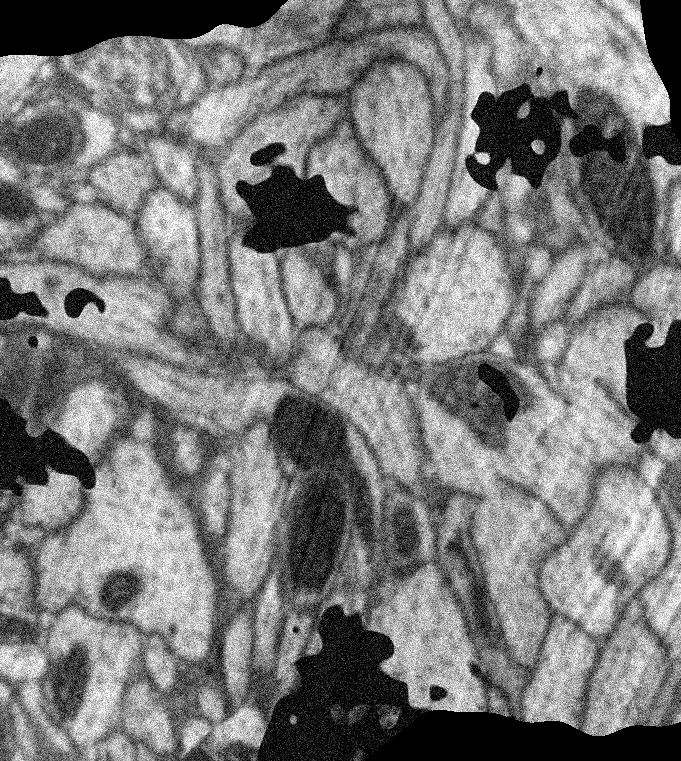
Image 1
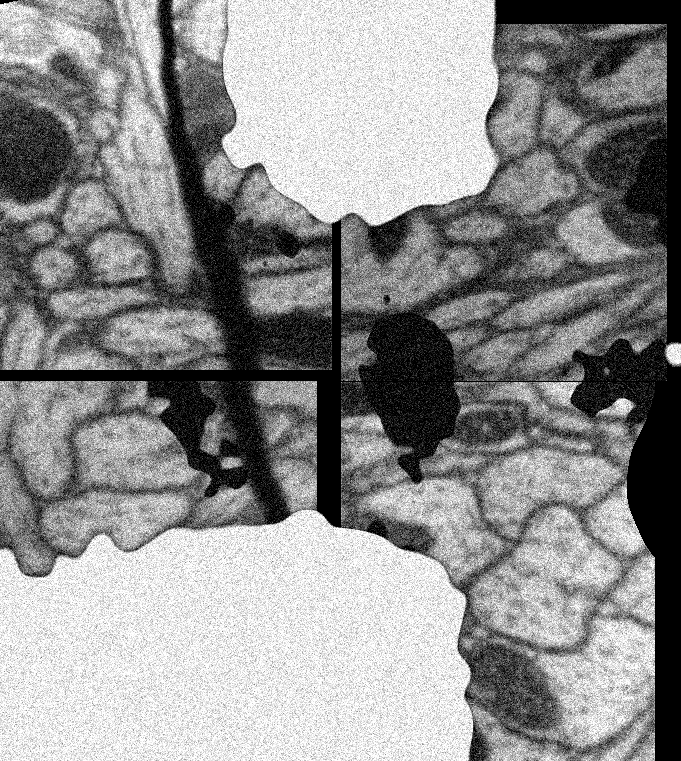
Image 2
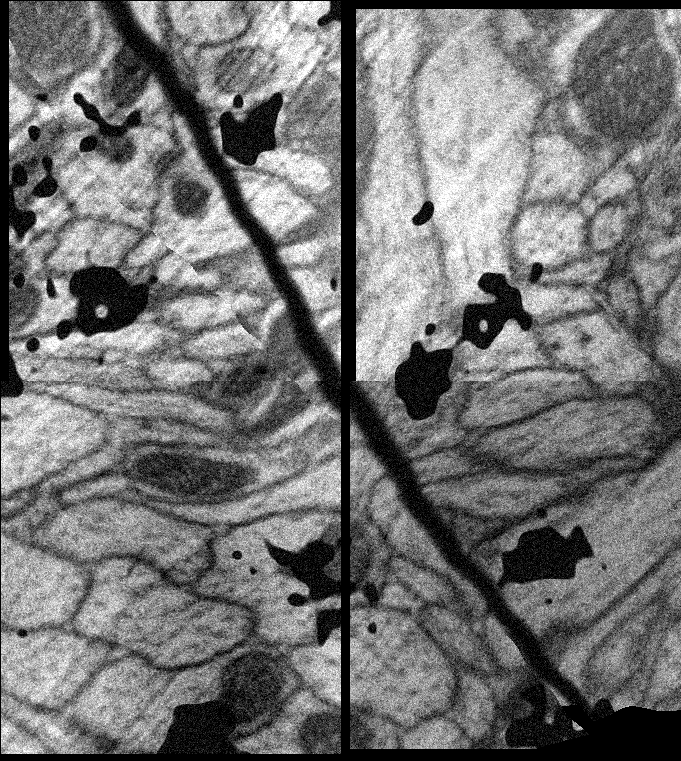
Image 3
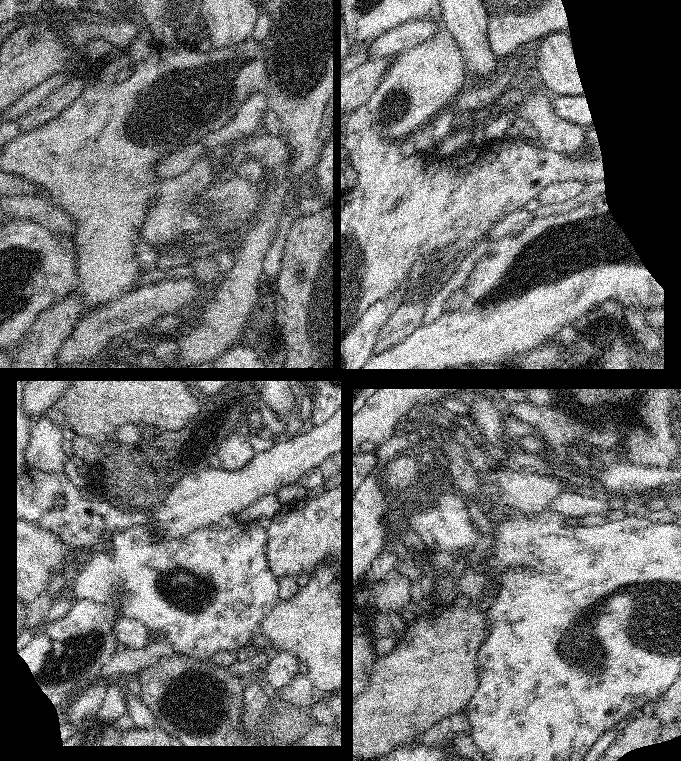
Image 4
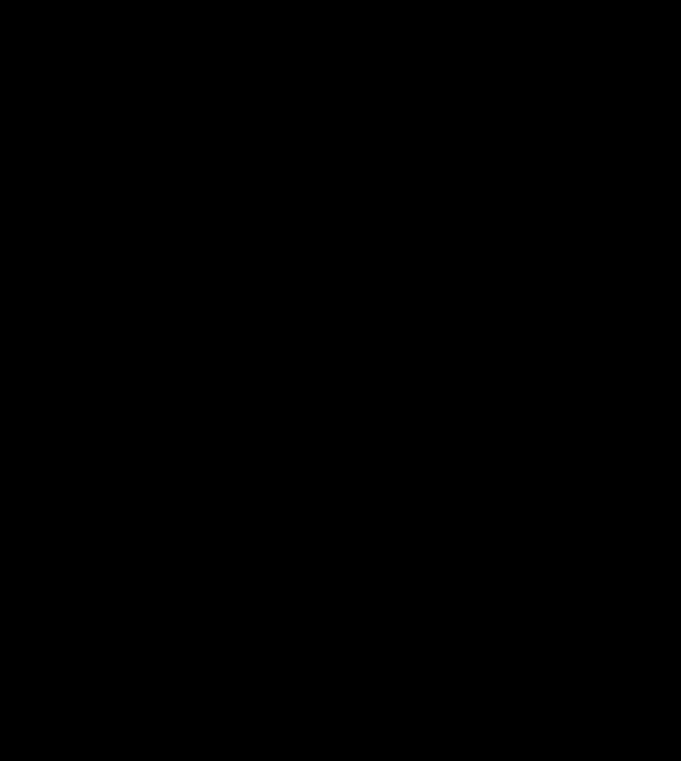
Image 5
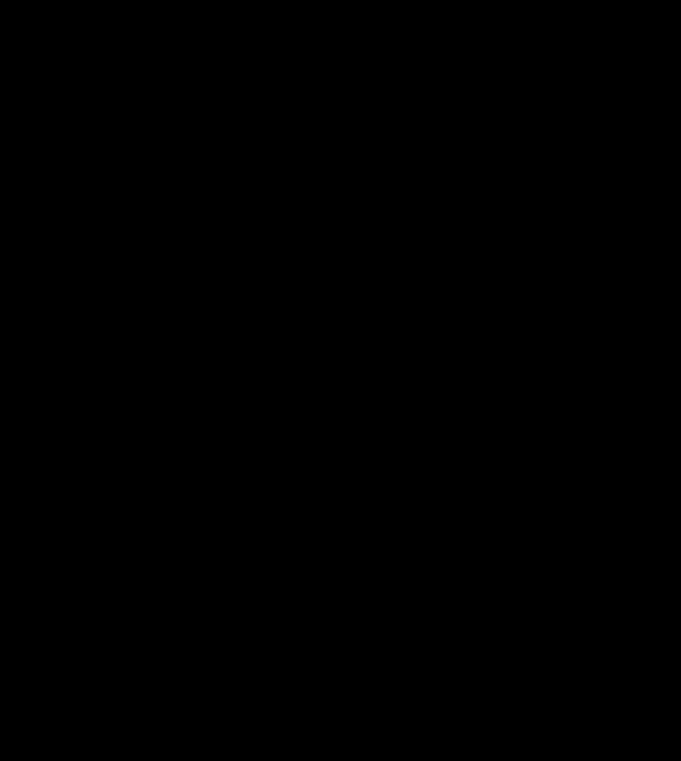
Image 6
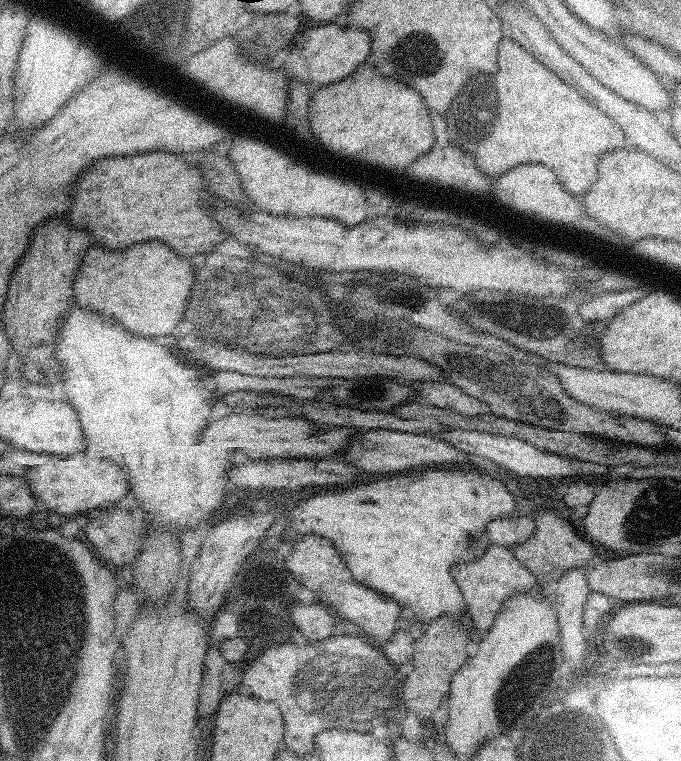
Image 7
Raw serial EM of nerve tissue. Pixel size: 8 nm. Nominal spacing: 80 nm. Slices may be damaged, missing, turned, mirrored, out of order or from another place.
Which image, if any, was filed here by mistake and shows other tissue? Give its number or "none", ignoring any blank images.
4

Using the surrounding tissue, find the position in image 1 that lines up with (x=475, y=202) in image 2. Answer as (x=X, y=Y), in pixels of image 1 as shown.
(x=143, y=652)

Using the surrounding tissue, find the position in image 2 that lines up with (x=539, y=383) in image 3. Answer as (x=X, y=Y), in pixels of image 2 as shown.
(x=126, y=457)

